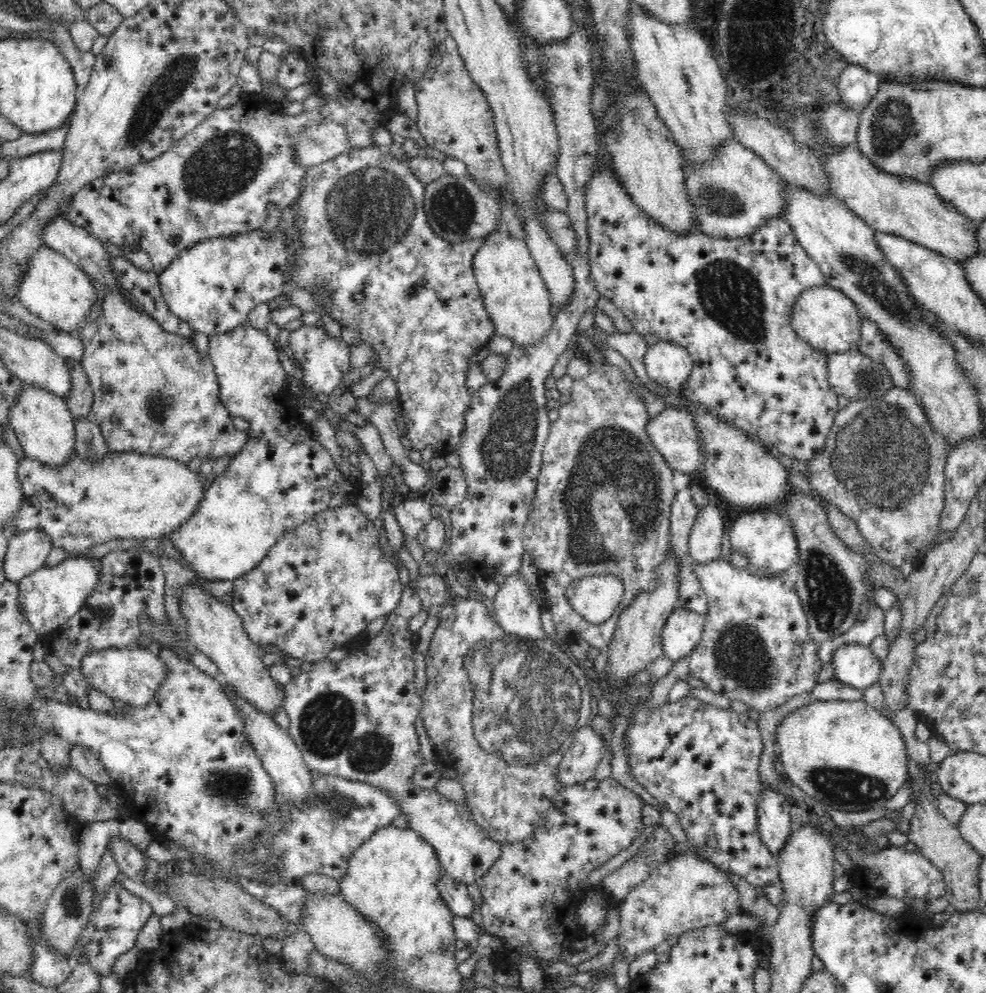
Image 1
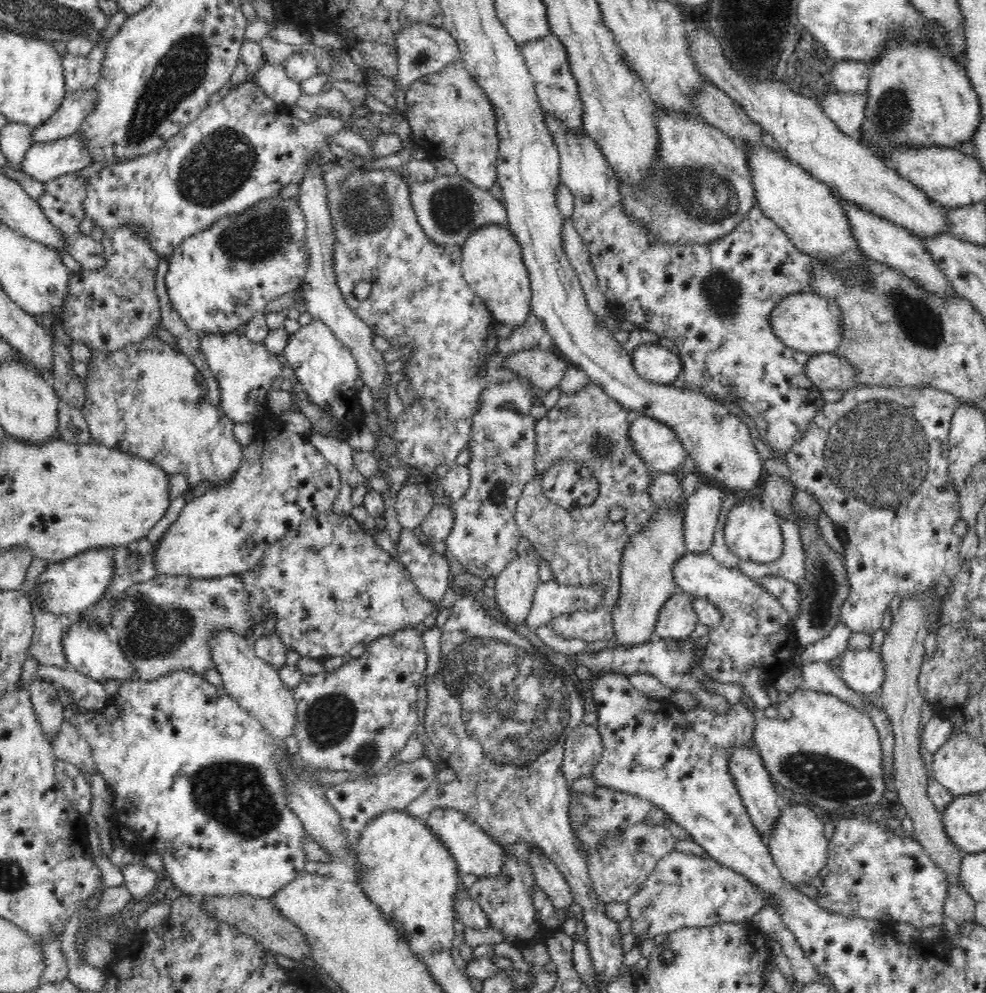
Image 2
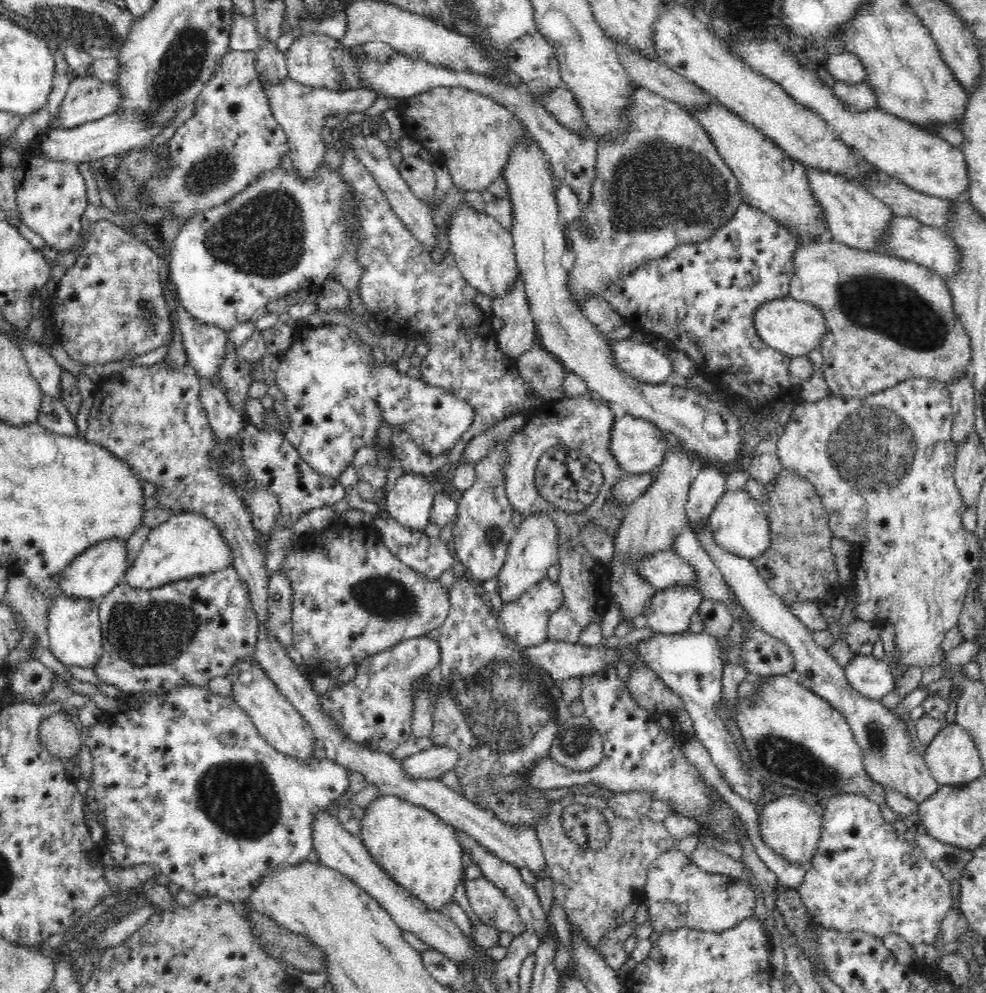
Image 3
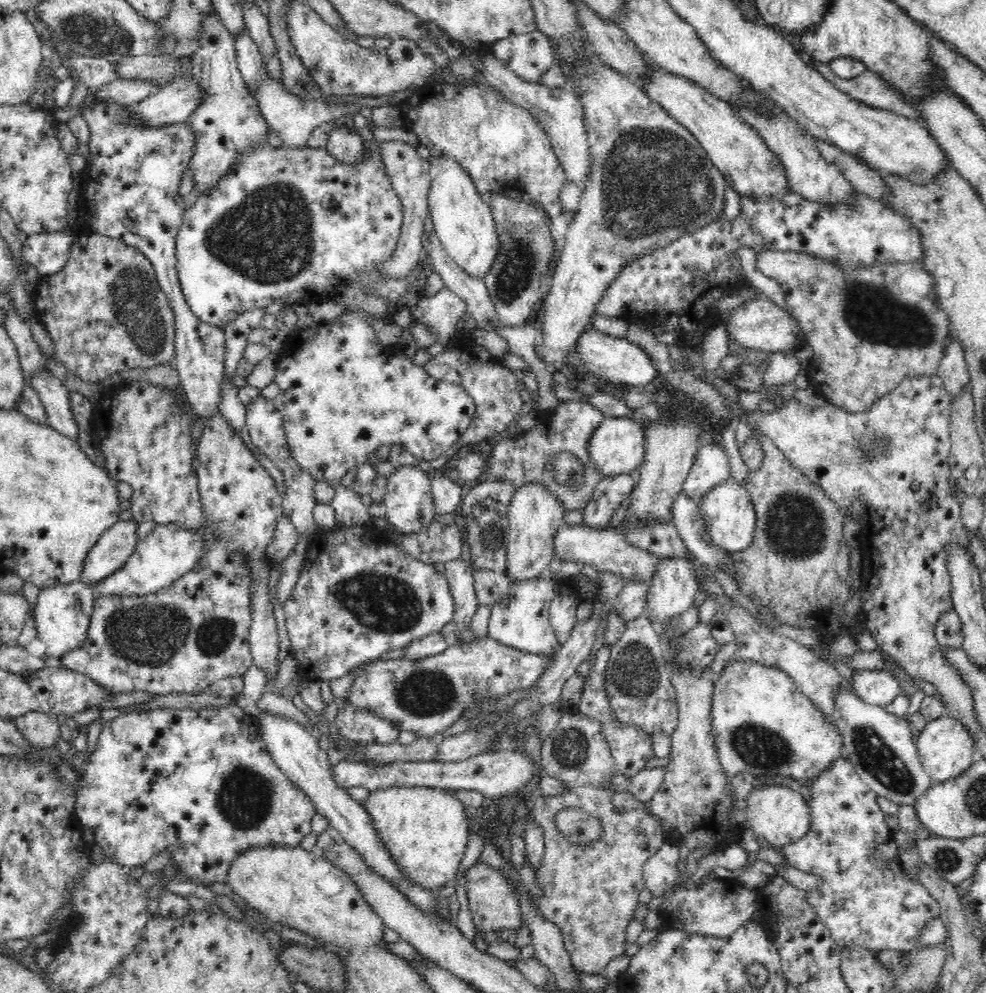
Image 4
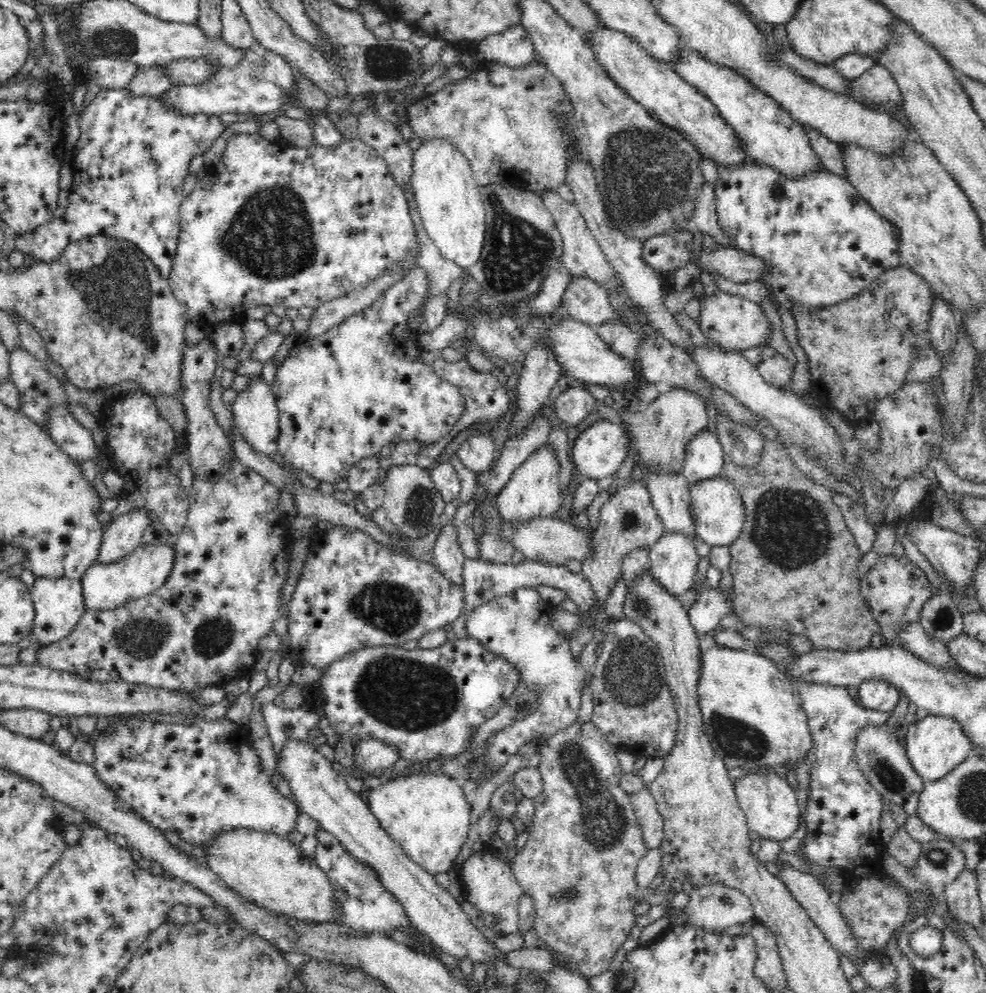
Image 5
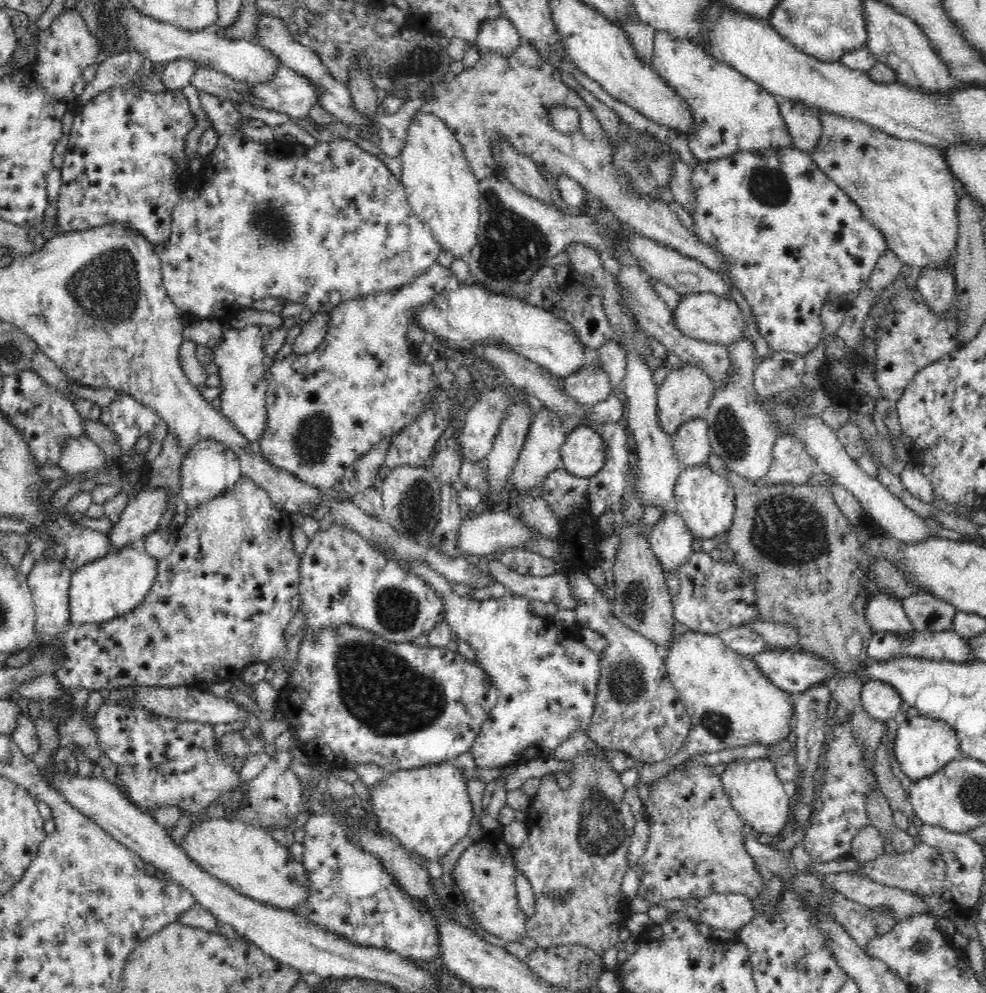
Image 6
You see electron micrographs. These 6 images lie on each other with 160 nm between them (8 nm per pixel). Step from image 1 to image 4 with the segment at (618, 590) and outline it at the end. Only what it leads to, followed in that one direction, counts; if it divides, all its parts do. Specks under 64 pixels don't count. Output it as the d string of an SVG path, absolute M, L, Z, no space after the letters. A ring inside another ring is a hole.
M541 577L513 583L506 597L500 599L490 611L488 635L499 644L522 652L542 654L544 657L556 654L562 644L555 637L549 622L549 609L552 599L556 597L554 583L556 580L544 580Z

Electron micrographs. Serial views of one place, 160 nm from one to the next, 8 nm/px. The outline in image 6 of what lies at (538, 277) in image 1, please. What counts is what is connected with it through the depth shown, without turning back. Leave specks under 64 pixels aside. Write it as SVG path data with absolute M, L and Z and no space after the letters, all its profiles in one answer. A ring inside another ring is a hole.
M416 111L416 116L410 119L406 146L400 158L401 184L413 214L428 226L442 251L468 261L477 243L481 215L480 190L462 144L442 119L434 114Z

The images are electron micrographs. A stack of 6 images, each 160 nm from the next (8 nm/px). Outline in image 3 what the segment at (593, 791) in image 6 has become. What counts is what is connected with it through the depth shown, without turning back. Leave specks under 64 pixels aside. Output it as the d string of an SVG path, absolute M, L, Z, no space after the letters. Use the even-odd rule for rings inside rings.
M582 712L559 726L549 757L567 769L588 772L604 758L603 739L592 721ZM614 811L604 816L608 818L608 825L616 830L616 842L608 842L600 850L579 848L562 828L560 814L546 813L535 826L547 868L551 872L554 902L564 909L571 932L579 932L596 951L608 930L622 926L618 913L642 899L654 859L674 845L672 835L662 821L653 821L647 816L628 820L618 817Z

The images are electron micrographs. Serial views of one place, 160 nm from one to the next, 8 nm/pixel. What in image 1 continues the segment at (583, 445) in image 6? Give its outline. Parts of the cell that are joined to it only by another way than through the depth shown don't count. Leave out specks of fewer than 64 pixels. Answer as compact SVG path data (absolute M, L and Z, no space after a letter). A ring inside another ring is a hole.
M679 408L660 411L650 418L645 431L672 470L691 473L702 469L703 450L689 412Z

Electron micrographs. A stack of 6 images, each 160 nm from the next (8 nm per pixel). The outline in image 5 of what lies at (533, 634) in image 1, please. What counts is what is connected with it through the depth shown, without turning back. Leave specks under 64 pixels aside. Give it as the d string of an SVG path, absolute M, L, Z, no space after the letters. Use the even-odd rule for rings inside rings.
M546 441L530 454L520 466L517 466L512 478L494 499L499 513L506 521L566 516L568 496L561 490L560 462L556 452L552 449L552 444Z

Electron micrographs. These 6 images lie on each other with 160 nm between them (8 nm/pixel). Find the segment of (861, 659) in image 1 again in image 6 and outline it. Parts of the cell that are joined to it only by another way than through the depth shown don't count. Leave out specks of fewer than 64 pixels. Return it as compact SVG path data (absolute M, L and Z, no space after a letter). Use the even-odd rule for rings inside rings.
M868 681L862 686L861 701L864 710L873 719L885 721L898 714L903 700L894 686L881 681Z

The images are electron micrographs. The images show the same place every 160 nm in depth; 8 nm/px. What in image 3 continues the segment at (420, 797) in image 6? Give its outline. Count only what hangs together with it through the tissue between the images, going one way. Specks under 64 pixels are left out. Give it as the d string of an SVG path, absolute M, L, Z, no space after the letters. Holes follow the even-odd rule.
M380 795L367 808L360 826L363 843L384 872L402 886L412 896L420 899L426 907L434 911L442 911L454 898L455 887L464 878L462 856L464 849L458 841L458 830L451 824L445 823L437 814L422 806L414 805L396 795Z

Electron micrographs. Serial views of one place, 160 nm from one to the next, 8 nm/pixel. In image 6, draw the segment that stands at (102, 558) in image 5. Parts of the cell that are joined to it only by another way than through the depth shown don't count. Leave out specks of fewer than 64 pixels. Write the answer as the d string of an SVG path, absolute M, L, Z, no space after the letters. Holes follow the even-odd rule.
M148 489L138 491L135 497L130 498L121 512L119 521L108 534L110 548L114 552L130 544L142 536L154 532L160 524L162 514L168 508L168 489Z

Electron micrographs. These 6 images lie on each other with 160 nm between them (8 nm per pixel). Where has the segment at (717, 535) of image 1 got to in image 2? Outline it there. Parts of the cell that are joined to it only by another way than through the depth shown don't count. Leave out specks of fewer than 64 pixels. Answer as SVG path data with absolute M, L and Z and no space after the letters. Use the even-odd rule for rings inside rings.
M710 484L700 485L695 493L685 500L684 540L687 551L691 553L706 553L714 540L714 528L719 519L720 508L724 495L719 487Z

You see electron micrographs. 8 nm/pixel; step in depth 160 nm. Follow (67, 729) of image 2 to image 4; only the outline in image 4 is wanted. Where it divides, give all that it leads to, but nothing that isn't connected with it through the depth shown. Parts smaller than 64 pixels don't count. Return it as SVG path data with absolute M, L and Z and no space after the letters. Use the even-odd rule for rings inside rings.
M26 713L12 720L24 739L38 749L55 748L60 739L67 737L62 731L62 722L52 714Z

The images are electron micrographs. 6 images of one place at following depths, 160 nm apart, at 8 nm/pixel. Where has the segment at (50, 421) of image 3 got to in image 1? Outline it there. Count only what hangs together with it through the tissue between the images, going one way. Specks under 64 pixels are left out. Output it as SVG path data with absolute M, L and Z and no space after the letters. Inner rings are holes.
M74 418L75 424L75 452L84 461L101 459L111 452L106 444L101 428L91 423L87 418Z

